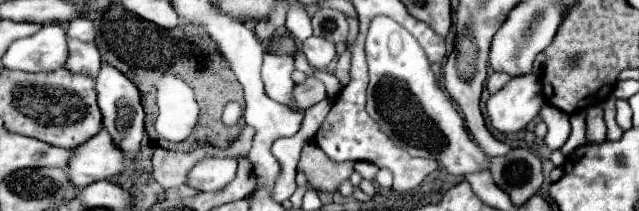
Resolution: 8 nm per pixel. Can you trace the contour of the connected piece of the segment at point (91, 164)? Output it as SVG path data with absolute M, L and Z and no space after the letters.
M103 129L99 135L95 135L95 139L91 139L91 143L83 143L83 147L75 149L75 155L65 171L77 187L87 187L95 181L121 175L125 165L125 151L113 143L109 131Z

